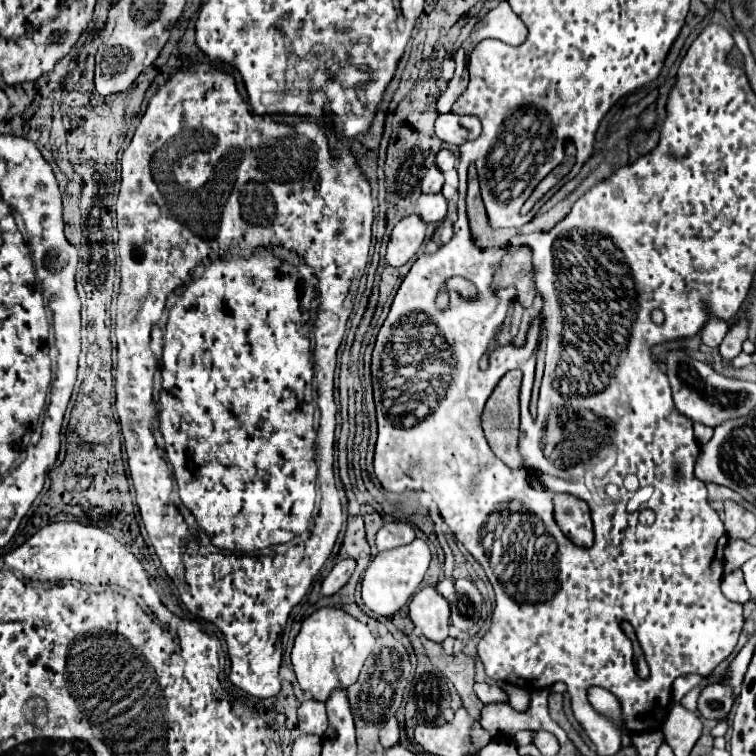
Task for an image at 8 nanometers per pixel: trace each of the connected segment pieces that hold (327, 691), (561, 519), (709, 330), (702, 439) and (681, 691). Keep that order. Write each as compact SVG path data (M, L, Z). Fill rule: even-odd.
M320 608L304 620L300 634L292 646L292 666L302 692L308 692L314 700L326 702L334 690L346 690L358 680L364 660L374 648L374 636L366 624L358 622L350 614L338 608Z
M556 494L554 498L554 514L560 530L570 538L576 546L590 548L594 542L592 518L588 504L570 494Z
M708 316L706 324L704 324L704 328L702 328L702 342L710 348L720 346L720 342L724 340L728 328L730 328L730 326L728 326L726 320L716 318L716 316Z
M694 422L694 436L696 436L699 444L704 445L712 437L712 428L710 426L704 426L700 422Z
M680 676L676 682L674 682L674 698L678 696L678 700L688 692L688 690L692 690L694 686L698 686L700 682L702 682L704 678L702 676Z

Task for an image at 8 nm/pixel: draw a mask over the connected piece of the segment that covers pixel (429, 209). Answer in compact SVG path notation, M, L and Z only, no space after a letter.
M422 194L418 198L418 216L422 222L442 222L446 216L446 200L442 194Z

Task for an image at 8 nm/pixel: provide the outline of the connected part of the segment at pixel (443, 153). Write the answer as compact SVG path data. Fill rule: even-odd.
M440 150L440 152L436 154L436 160L434 160L434 164L436 164L442 172L452 170L452 168L454 168L454 162L456 162L456 156L454 156L450 150Z

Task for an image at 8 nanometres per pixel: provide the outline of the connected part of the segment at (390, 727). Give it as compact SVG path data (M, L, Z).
M390 718L384 728L380 730L380 744L384 748L390 748L390 746L396 746L398 744L398 738L400 738L400 730L398 730L398 722L396 718Z

